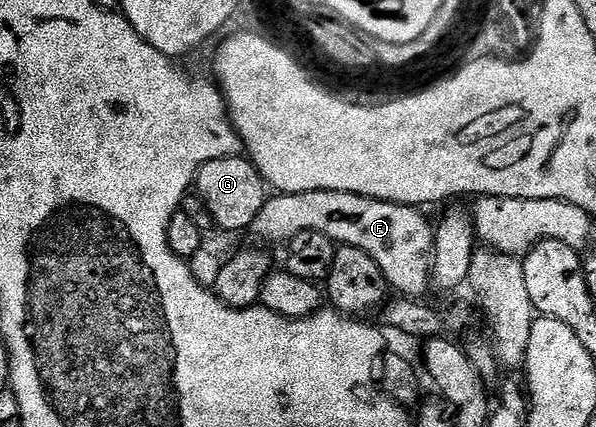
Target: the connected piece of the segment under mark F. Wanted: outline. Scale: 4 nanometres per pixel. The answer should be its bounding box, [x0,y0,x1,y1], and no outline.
[250,191,433,297]

